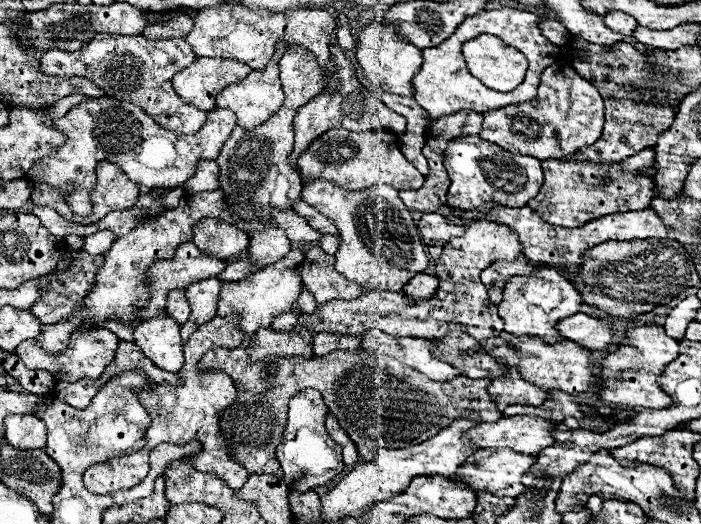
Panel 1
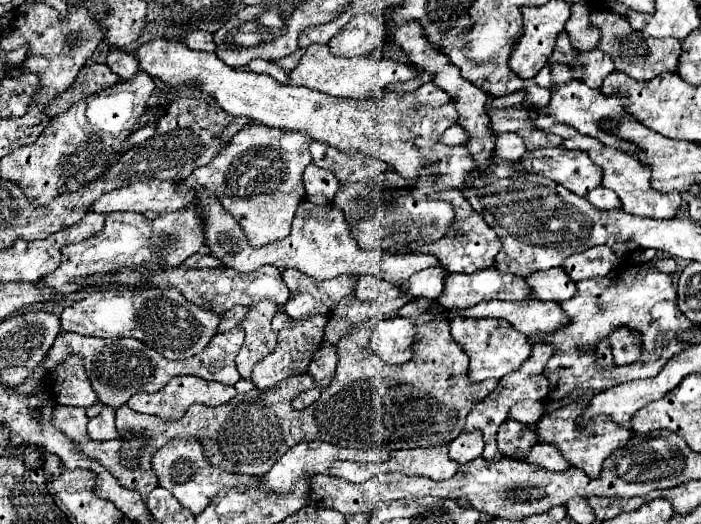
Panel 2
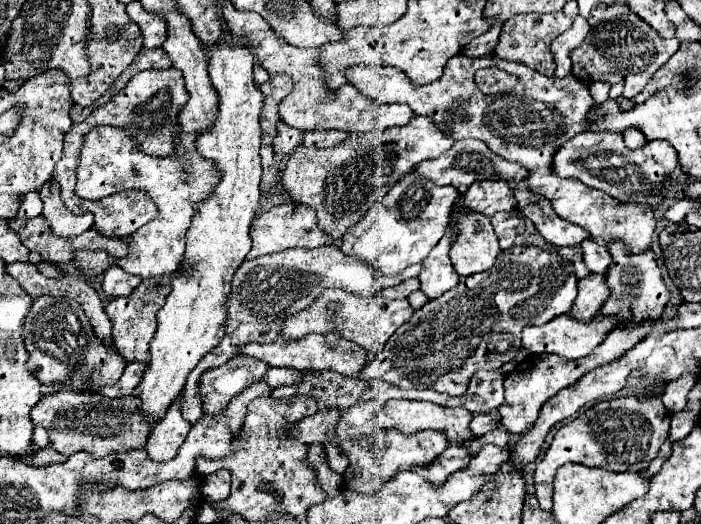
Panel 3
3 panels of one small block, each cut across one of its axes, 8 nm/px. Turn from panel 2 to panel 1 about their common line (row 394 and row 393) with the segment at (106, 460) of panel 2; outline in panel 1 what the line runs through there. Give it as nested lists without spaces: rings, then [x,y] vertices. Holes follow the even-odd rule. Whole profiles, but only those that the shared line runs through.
[[[244,334],[244,340],[238,348],[234,350],[210,350],[204,354],[204,360],[198,362],[200,372],[208,370],[220,370],[226,372],[232,382],[236,384],[236,402],[228,406],[218,420],[218,426],[222,434],[232,432],[232,460],[240,462],[250,474],[276,474],[278,472],[278,460],[276,460],[276,446],[282,442],[282,434],[288,424],[288,400],[302,392],[304,388],[314,388],[320,390],[322,400],[334,414],[334,418],[340,422],[342,430],[352,438],[352,442],[358,448],[358,454],[364,462],[372,462],[376,452],[380,448],[392,448],[400,450],[402,446],[416,446],[432,434],[438,434],[438,430],[444,430],[444,426],[452,424],[452,418],[460,418],[464,410],[476,410],[481,413],[481,422],[495,422],[502,417],[498,412],[494,402],[490,402],[486,386],[490,384],[488,378],[466,378],[458,376],[450,382],[432,382],[430,378],[424,378],[418,370],[412,370],[404,366],[402,362],[396,362],[394,358],[388,358],[386,354],[370,354],[362,348],[358,350],[346,350],[346,352],[330,352],[326,356],[314,356],[314,358],[304,358],[304,356],[280,356],[280,358],[268,358],[270,366],[264,362],[250,362],[248,358],[248,344],[250,336]]]

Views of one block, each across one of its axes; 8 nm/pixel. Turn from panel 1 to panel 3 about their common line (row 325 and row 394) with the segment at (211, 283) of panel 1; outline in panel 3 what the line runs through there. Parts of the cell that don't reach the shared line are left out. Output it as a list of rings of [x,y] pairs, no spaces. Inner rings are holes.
[[[324,246],[316,250],[284,250],[278,254],[268,254],[262,258],[246,260],[234,274],[232,278],[232,292],[228,300],[228,320],[226,320],[226,336],[222,338],[220,346],[212,348],[190,372],[184,394],[182,394],[182,416],[190,422],[196,424],[204,416],[204,400],[200,398],[200,378],[206,370],[216,368],[226,364],[230,358],[240,356],[240,348],[244,348],[250,342],[258,344],[268,344],[278,338],[278,332],[284,324],[284,320],[296,312],[302,312],[312,304],[312,300],[320,294],[324,288],[342,288],[346,292],[358,294],[358,296],[374,296],[382,288],[396,286],[402,280],[416,278],[422,270],[422,264],[412,264],[408,266],[400,276],[384,276],[376,268],[368,266],[364,260],[356,256],[342,254],[338,246]]]

